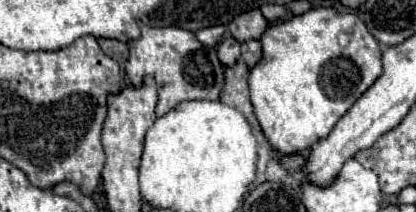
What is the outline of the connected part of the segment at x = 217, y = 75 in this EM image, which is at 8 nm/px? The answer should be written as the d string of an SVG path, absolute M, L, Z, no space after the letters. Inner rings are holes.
M140 25L140 29L142 29L140 39L128 41L130 59L126 61L126 75L128 75L128 79L130 79L130 83L134 87L142 87L144 77L152 77L156 81L158 95L160 95L158 105L156 105L156 115L158 117L166 115L170 109L174 109L182 101L216 101L216 99L220 99L220 93L222 93L222 87L224 87L224 67L222 67L222 63L216 57L216 49L204 47L194 37L194 33L182 31L178 27L158 29L158 27Z

